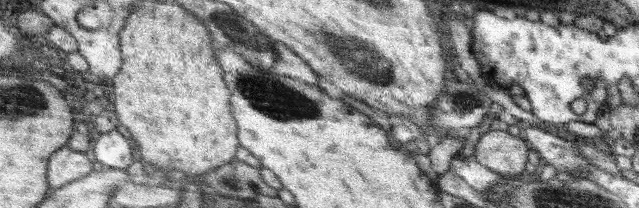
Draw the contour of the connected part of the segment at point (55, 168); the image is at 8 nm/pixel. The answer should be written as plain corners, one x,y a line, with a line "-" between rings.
67,145
64,149
53,153
53,161
49,161
49,188
53,190
64,188
73,181
89,176
91,169
93,165
89,157
70,149

